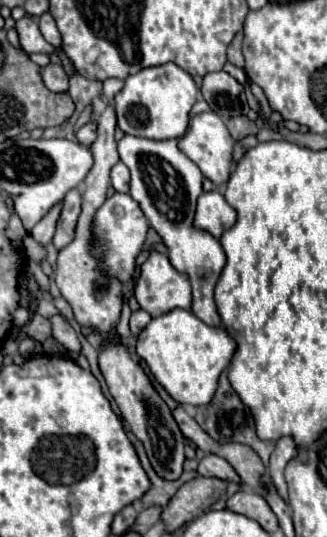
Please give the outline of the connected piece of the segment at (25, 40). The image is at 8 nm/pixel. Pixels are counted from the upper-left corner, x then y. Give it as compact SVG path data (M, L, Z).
M24 16L22 20L18 20L16 30L20 36L20 46L26 54L32 54L32 52L54 54L54 46L46 42L46 38L42 36L42 32L38 28L38 22L32 16Z

